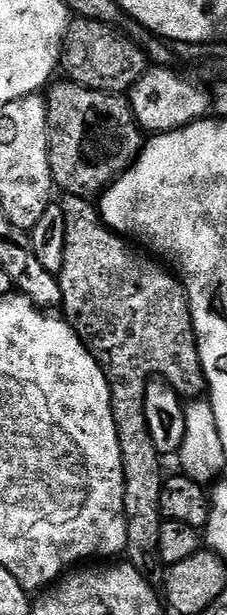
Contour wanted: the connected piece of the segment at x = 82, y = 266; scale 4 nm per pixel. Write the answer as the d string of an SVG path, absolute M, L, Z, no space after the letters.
M63 195L60 200L62 209L64 210L64 224L66 226L65 250L64 250L64 266L62 271L57 273L58 281L60 282L60 290L62 291L61 307L66 308L64 311L65 319L69 320L71 326L78 331L78 336L86 343L90 353L96 358L96 362L104 370L106 380L110 384L110 401L112 402L112 410L114 411L114 421L116 422L116 434L120 438L120 450L122 451L122 465L124 466L124 510L126 511L126 529L128 530L128 538L126 539L126 550L124 553L125 559L133 564L144 574L150 574L154 567L159 567L160 561L160 526L164 519L160 510L160 494L162 493L162 485L164 476L158 473L159 457L154 450L154 443L150 437L150 431L146 429L146 387L150 385L151 380L161 378L166 383L171 384L178 391L179 396L183 398L198 398L207 391L206 375L202 372L202 362L198 353L198 336L194 332L194 323L192 322L192 314L190 313L190 300L186 296L186 290L182 287L182 281L173 271L167 270L161 263L155 262L149 255L141 256L134 248L129 248L127 241L119 236L104 223L102 220L101 211L97 207L94 208L89 199L85 196L68 196Z

